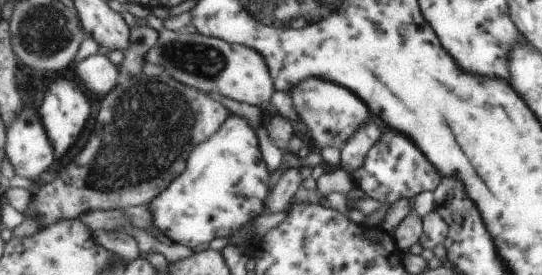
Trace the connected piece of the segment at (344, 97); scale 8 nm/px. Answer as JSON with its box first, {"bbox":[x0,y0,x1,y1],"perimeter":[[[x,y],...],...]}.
{"bbox":[291,77,370,150],"perimeter":[[[312,77],[294,87],[291,95],[300,120],[308,127],[314,144],[321,149],[336,147],[343,150],[346,143],[362,130],[362,127],[366,127],[366,123],[370,123],[369,105],[356,93],[341,85]]]}

